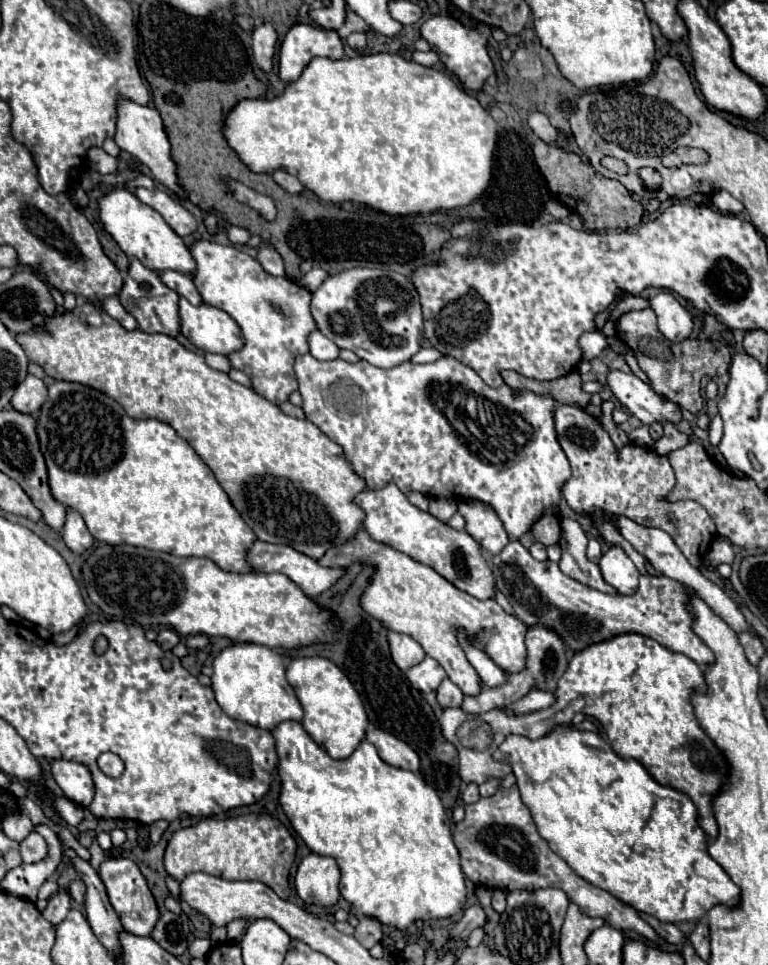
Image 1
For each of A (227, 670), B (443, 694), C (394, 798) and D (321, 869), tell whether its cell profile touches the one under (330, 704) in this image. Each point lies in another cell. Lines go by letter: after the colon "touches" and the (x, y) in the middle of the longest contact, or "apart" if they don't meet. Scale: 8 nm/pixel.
A: touches (294, 691)
B: apart
C: touches (324, 749)
D: apart

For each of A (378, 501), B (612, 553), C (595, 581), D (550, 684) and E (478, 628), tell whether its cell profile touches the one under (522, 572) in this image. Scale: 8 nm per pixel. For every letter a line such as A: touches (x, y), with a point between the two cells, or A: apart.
A: touches (492, 574)
B: touches (634, 591)
C: touches (582, 583)
D: touches (555, 631)
E: touches (520, 619)

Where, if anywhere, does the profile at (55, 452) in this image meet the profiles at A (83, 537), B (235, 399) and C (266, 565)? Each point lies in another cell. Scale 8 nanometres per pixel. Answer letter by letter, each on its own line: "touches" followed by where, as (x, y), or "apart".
A: touches (84, 523)
B: touches (176, 434)
C: touches (245, 557)

